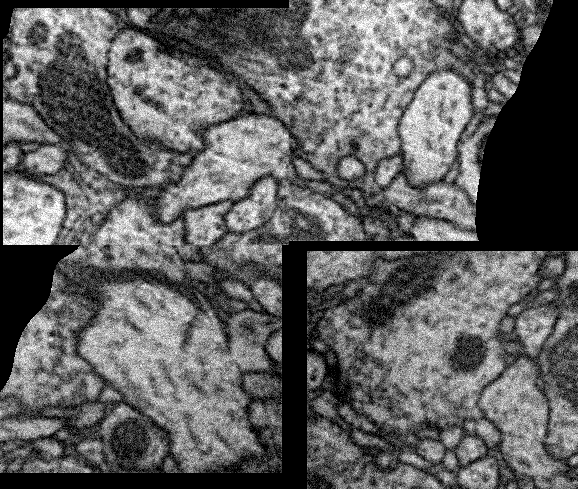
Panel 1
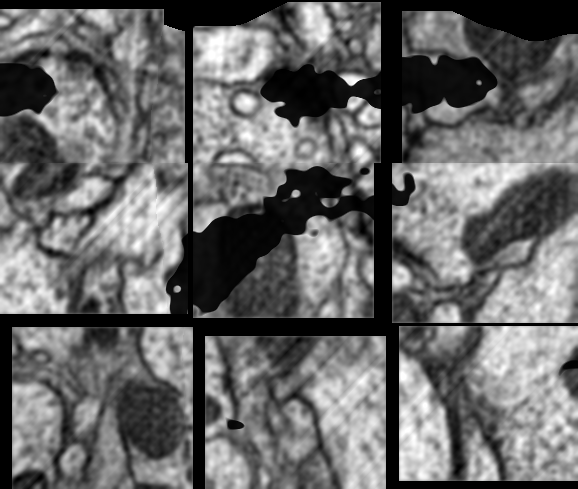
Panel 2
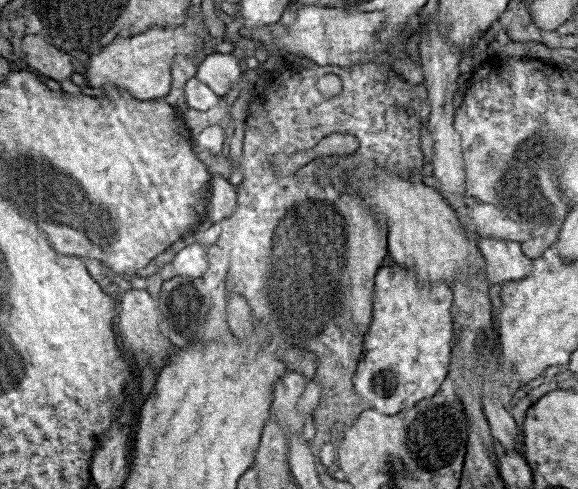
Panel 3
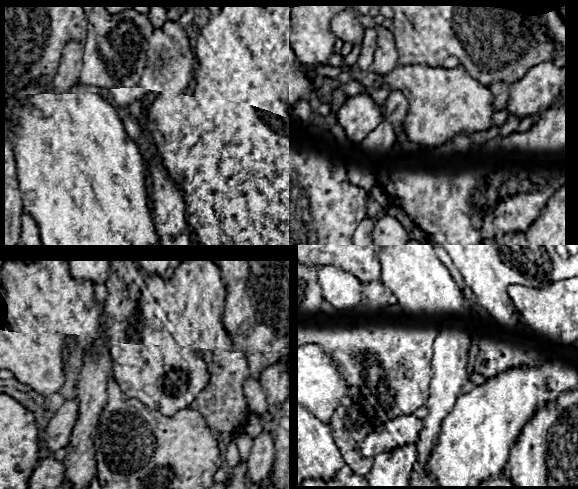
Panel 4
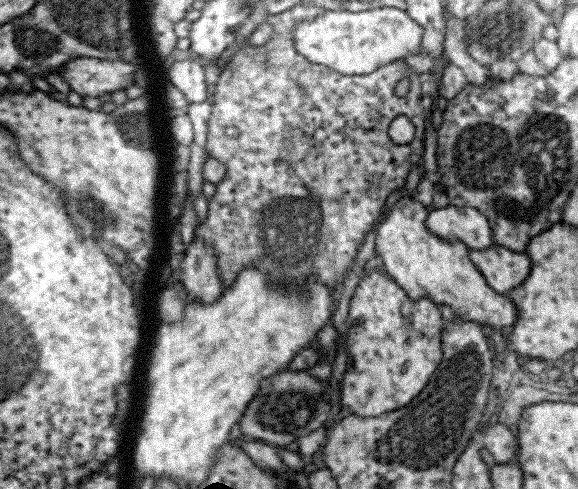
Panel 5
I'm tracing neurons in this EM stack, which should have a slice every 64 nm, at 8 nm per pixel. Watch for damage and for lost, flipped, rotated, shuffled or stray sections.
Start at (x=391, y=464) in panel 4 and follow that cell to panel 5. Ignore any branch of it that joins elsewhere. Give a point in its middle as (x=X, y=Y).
(x=504, y=270)

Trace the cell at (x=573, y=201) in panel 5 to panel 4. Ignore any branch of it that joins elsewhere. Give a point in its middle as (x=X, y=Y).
(x=308, y=446)

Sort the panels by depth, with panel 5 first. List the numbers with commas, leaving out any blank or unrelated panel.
5, 1, 2, 3, 4

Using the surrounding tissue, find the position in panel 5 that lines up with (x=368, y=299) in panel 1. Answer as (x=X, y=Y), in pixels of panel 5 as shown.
(x=122, y=240)

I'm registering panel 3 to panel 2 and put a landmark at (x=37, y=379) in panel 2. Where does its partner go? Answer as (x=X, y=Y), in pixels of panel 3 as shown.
(x=551, y=394)

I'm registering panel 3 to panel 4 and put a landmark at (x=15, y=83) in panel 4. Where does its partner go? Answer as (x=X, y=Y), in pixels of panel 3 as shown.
(x=295, y=339)

